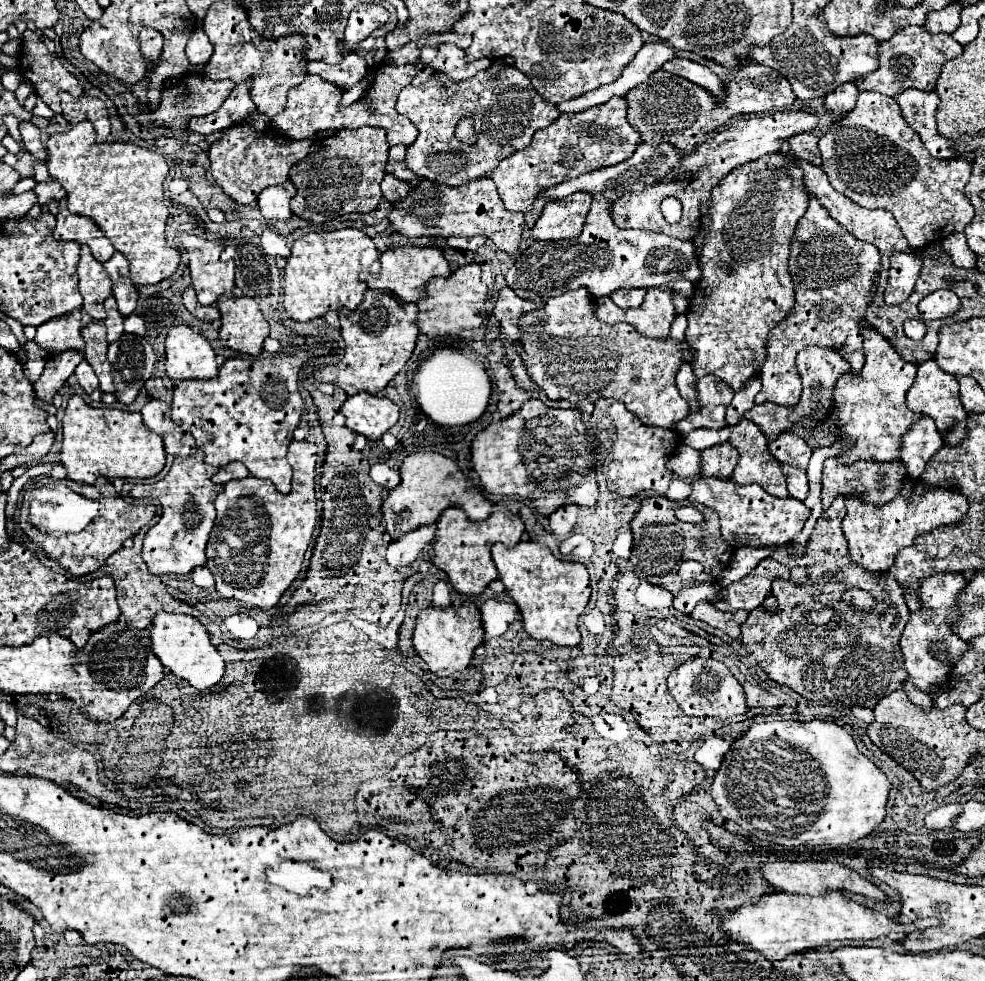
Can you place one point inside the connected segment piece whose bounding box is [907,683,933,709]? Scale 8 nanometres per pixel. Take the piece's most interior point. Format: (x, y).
(924, 701)

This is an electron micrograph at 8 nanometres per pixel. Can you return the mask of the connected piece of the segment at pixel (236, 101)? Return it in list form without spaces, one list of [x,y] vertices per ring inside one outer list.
[[[251,81],[237,83],[219,111],[205,117],[191,117],[191,123],[189,123],[191,131],[197,131],[201,135],[211,135],[211,133],[217,133],[219,129],[231,127],[233,123],[247,119],[255,111],[255,103],[251,101],[249,89],[251,89]]]

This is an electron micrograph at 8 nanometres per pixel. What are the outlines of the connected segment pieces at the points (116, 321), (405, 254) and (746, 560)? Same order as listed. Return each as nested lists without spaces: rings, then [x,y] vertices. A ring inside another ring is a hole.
[[[107,297],[105,303],[103,303],[103,307],[107,311],[107,319],[103,321],[105,327],[107,327],[107,341],[115,341],[123,333],[123,315],[117,311],[115,297]]]
[[[407,245],[407,247],[387,249],[385,253],[381,253],[381,271],[377,275],[369,275],[369,279],[365,283],[371,289],[379,289],[379,291],[387,291],[387,293],[391,291],[395,297],[399,297],[405,303],[415,303],[423,295],[423,285],[431,277],[449,277],[449,275],[451,275],[449,265],[439,249]]]
[[[759,547],[759,549],[737,549],[731,565],[727,567],[727,573],[721,573],[721,585],[735,583],[743,579],[751,569],[761,561],[771,555],[771,547]]]

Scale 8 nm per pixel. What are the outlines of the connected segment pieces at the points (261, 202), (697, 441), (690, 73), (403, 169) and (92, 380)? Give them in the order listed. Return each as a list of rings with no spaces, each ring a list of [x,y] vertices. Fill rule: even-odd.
[[[291,181],[263,189],[257,197],[257,205],[261,209],[261,215],[265,219],[281,219],[281,221],[289,219],[291,217],[289,201],[293,195],[295,195],[295,185]]]
[[[723,427],[719,431],[711,431],[711,429],[695,429],[695,433],[687,435],[685,437],[685,445],[691,445],[693,449],[707,449],[711,445],[719,445],[719,443],[725,443],[729,439],[729,433],[731,429],[729,427]]]
[[[673,59],[673,61],[667,61],[667,63],[663,65],[663,69],[669,71],[669,73],[673,73],[673,75],[681,75],[681,77],[685,77],[685,79],[701,85],[703,89],[707,89],[707,91],[709,91],[713,97],[717,97],[717,99],[723,97],[723,93],[721,93],[723,83],[721,83],[719,77],[717,77],[709,67],[705,67],[705,65],[699,65],[699,63],[689,61],[689,59]]]
[[[395,145],[389,149],[389,159],[387,159],[385,171],[399,179],[409,181],[411,185],[417,185],[419,177],[415,173],[411,173],[411,169],[407,169],[407,165],[405,165],[405,149],[407,149],[405,145]]]
[[[87,361],[79,363],[77,369],[75,369],[75,377],[77,377],[77,383],[87,391],[87,393],[93,393],[97,387],[99,387],[99,381],[91,369],[91,365]]]

